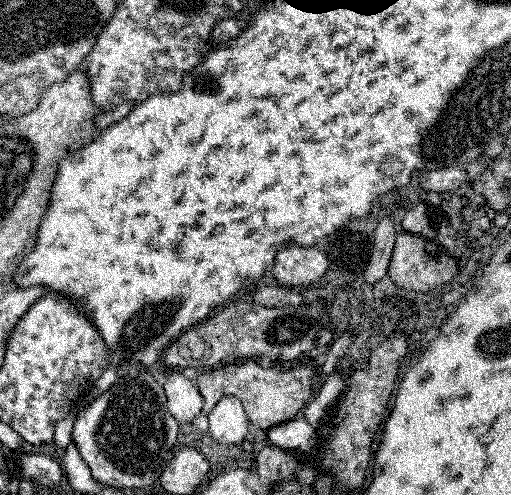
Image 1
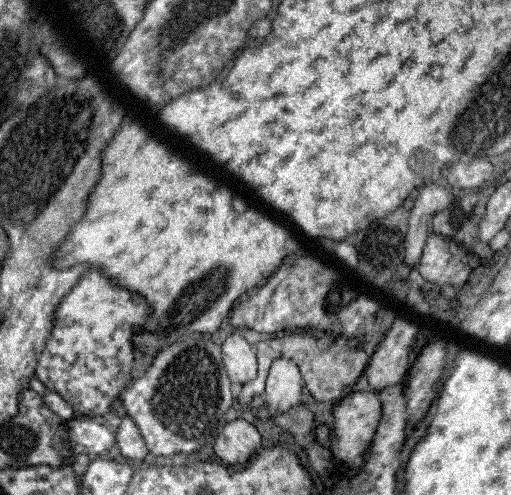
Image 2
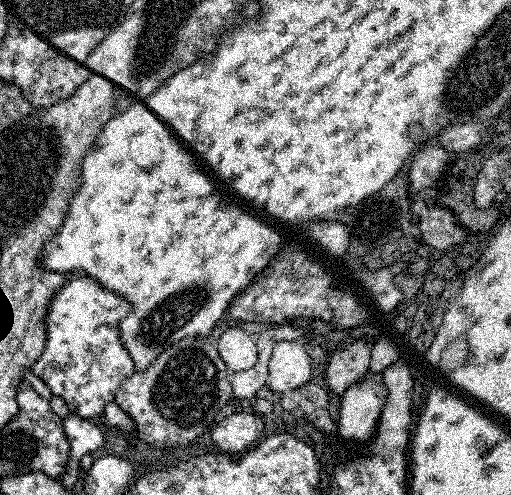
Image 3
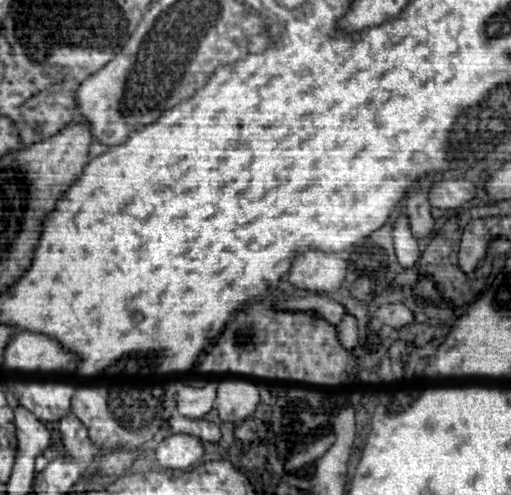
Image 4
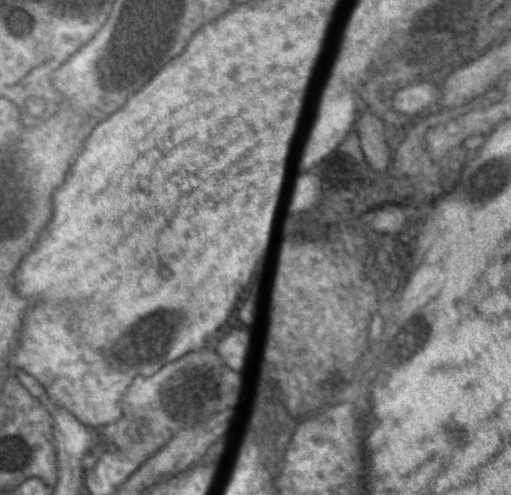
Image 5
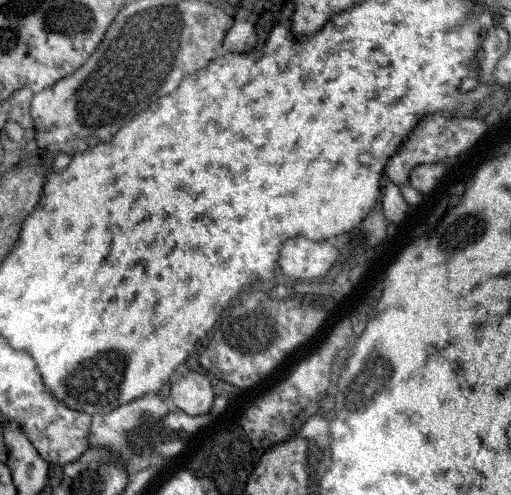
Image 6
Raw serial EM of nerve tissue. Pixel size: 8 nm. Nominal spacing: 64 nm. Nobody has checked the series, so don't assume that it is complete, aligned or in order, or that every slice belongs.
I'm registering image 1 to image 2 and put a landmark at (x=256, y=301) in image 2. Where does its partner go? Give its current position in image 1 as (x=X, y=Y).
(x=195, y=340)

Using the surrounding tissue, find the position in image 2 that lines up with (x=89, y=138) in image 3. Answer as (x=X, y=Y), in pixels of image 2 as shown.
(x=113, y=123)

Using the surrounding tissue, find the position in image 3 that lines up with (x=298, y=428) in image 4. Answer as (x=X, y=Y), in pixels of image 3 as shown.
(x=353, y=389)

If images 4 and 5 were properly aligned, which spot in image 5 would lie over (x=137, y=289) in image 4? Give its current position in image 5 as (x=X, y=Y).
(x=158, y=246)

